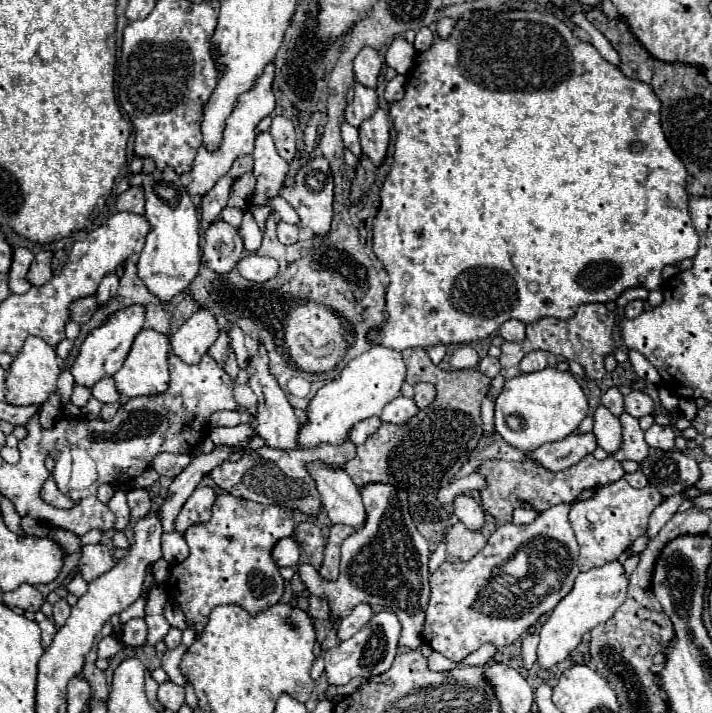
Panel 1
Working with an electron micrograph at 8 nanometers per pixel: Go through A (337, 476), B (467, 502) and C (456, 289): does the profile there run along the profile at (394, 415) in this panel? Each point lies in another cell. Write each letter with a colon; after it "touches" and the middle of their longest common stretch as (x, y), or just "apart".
A: apart
B: apart
C: apart

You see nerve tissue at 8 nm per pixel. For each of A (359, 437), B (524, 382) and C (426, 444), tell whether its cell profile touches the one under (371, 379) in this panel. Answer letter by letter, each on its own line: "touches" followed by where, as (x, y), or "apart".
A: touches (358, 422)
B: apart
C: touches (405, 366)

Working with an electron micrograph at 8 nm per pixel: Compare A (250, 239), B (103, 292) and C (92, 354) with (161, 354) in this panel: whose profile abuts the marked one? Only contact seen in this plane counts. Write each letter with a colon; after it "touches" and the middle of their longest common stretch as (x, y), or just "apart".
A: apart
B: apart
C: touches (128, 352)

